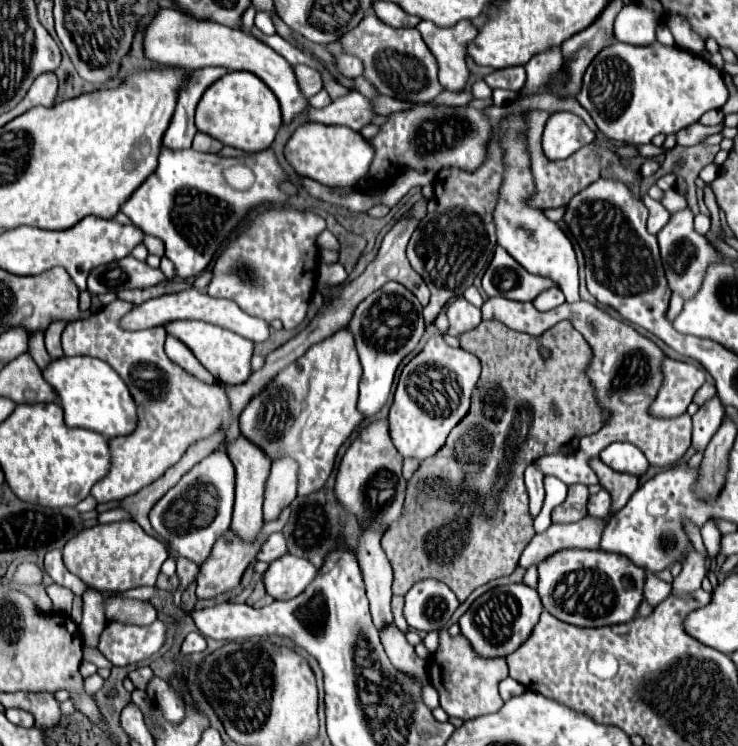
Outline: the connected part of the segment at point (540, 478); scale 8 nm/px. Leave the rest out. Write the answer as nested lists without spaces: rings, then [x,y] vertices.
[[[532,463],[526,469],[526,489],[530,495],[530,511],[536,517],[542,509],[542,501],[544,501],[544,473],[538,469],[536,463]]]

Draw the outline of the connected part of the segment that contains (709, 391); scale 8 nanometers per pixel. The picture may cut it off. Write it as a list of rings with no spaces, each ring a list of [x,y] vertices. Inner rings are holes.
[[[704,383],[698,391],[696,391],[696,395],[694,395],[694,403],[698,403],[698,405],[702,405],[704,401],[708,401],[710,397],[714,397],[716,395],[716,389],[714,389],[714,385],[710,385],[710,383]]]

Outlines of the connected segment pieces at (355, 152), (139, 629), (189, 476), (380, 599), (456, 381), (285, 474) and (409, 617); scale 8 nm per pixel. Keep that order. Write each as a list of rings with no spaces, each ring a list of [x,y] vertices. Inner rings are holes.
[[[306,123],[290,137],[284,155],[304,177],[310,177],[328,187],[356,187],[358,181],[362,181],[370,171],[370,163],[374,161],[374,147],[368,139],[350,127]]]
[[[158,615],[152,625],[126,625],[108,621],[100,633],[98,649],[116,667],[134,665],[160,651],[166,641],[166,631],[168,621],[164,615]]]
[[[212,453],[194,465],[176,487],[172,487],[150,511],[150,523],[154,531],[166,541],[170,557],[176,561],[184,557],[196,565],[202,565],[218,541],[232,523],[234,511],[234,467],[224,453]]]
[[[362,531],[360,547],[358,547],[358,563],[364,575],[366,593],[370,599],[370,613],[378,631],[394,625],[392,609],[390,609],[390,585],[392,585],[392,567],[380,547],[382,533]]]
[[[432,337],[426,347],[402,369],[394,403],[390,407],[390,437],[402,457],[428,459],[444,443],[454,425],[468,413],[470,395],[480,377],[480,359],[464,349],[454,349],[442,337]]]
[[[276,459],[270,469],[264,499],[264,521],[278,519],[280,511],[296,499],[298,465],[294,459]]]
[[[436,579],[418,581],[406,593],[404,617],[412,629],[418,631],[440,631],[452,613],[458,609],[460,601],[452,589]]]

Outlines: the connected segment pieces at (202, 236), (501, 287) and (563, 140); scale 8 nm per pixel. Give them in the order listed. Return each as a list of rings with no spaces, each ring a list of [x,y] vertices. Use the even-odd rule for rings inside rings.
[[[162,147],[158,169],[120,207],[138,229],[164,241],[165,256],[174,263],[178,279],[198,277],[218,255],[222,241],[226,243],[242,229],[254,209],[264,205],[288,205],[290,197],[282,191],[282,183],[288,181],[288,175],[282,171],[272,149],[226,161],[222,161],[220,155],[198,153],[194,149],[168,151]],[[226,161],[248,165],[256,175],[254,185],[246,191],[230,187],[224,179],[224,167],[220,165]]]
[[[496,247],[494,251],[494,259],[490,263],[490,267],[486,269],[484,277],[482,277],[482,287],[490,297],[506,297],[506,299],[518,299],[518,301],[532,301],[534,297],[538,297],[538,293],[546,291],[552,287],[550,279],[542,279],[538,275],[530,275],[512,255],[508,255],[506,251],[498,251],[500,247]]]
[[[558,111],[552,113],[546,129],[544,129],[544,155],[550,161],[566,159],[572,153],[576,153],[580,147],[590,145],[594,141],[592,129],[574,113],[568,111]]]

